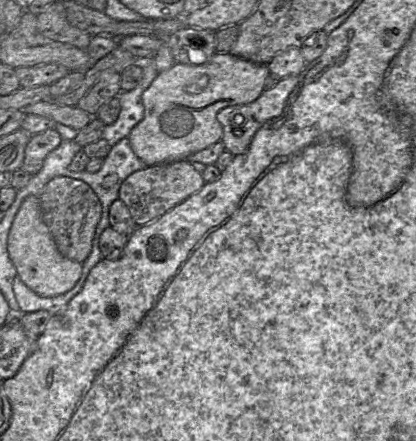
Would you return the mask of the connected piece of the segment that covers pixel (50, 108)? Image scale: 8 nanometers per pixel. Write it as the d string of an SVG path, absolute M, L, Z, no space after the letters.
M52 100L39 101L21 109L25 114L35 114L62 123L76 130L86 127L97 116L82 110L78 106L65 106L54 103Z

